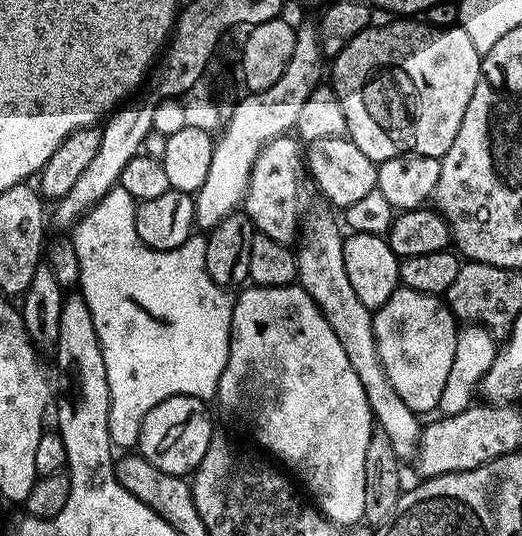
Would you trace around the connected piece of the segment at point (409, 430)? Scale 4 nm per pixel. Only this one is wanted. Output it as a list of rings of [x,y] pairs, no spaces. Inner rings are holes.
[[[327,209],[316,210],[312,215],[303,219],[298,235],[298,249],[296,250],[296,277],[298,285],[307,292],[318,304],[322,316],[334,328],[334,336],[338,336],[338,341],[342,344],[342,349],[346,351],[346,360],[350,360],[350,368],[358,372],[358,380],[362,380],[362,392],[366,392],[366,400],[372,409],[372,416],[375,425],[390,436],[394,444],[396,457],[401,460],[411,459],[416,453],[420,443],[420,432],[422,429],[421,419],[411,410],[406,408],[402,396],[394,392],[394,384],[390,384],[390,376],[386,376],[386,368],[382,368],[382,360],[378,356],[378,344],[374,340],[374,328],[372,327],[373,311],[369,310],[362,300],[358,300],[358,292],[354,292],[354,287],[350,285],[350,276],[346,276],[346,260],[344,259],[344,240],[345,235],[342,231],[341,223]]]

